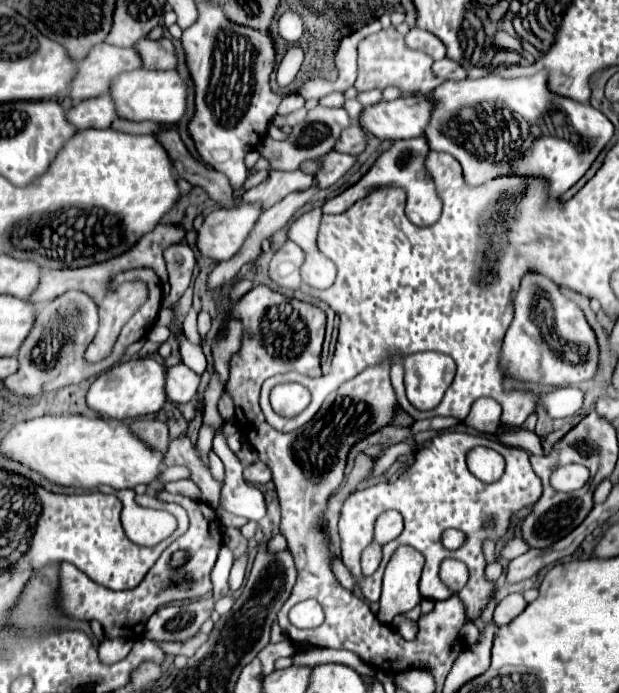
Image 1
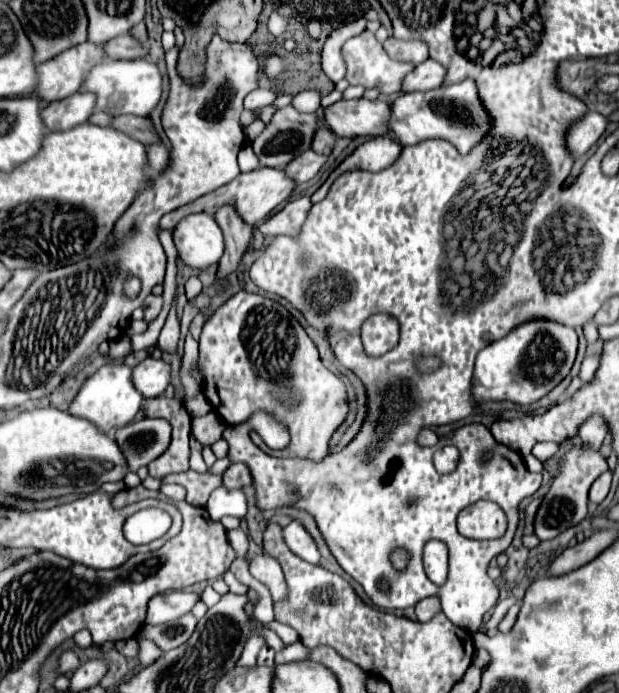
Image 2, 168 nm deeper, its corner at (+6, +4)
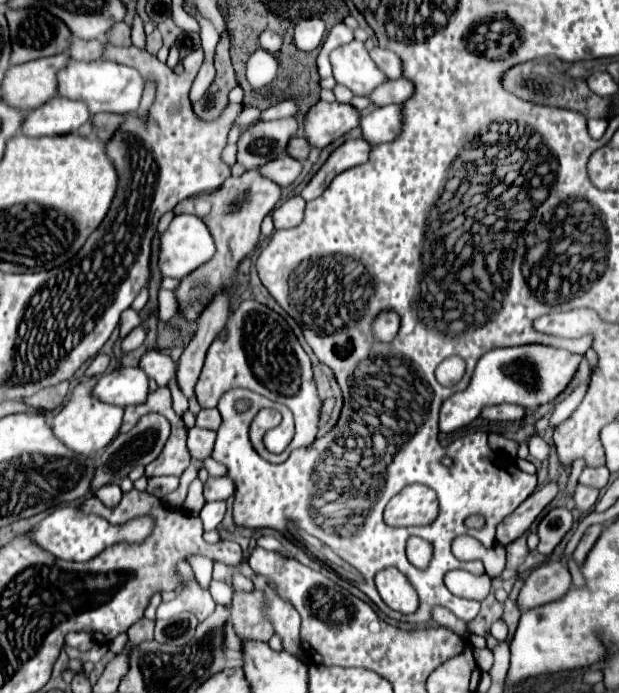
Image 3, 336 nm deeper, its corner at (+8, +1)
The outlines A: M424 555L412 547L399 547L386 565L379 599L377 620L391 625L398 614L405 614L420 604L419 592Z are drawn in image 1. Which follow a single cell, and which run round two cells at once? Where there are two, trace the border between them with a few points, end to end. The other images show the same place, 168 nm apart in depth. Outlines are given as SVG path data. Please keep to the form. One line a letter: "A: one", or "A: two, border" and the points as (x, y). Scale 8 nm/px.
A: one

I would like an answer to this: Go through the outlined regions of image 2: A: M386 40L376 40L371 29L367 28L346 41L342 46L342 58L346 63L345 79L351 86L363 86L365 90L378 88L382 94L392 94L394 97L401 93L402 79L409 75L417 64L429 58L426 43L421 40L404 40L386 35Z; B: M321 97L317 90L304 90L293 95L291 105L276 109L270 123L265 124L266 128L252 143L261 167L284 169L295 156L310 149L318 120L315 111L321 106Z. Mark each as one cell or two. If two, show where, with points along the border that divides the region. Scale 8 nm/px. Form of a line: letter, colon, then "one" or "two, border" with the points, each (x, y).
A: two, border (382, 40), (382, 49), (391, 58), (397, 59), (400, 62), (411, 63), (414, 66)
B: two, border (290, 105), (300, 112), (315, 112)

